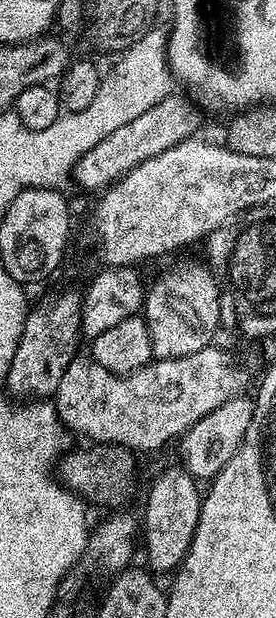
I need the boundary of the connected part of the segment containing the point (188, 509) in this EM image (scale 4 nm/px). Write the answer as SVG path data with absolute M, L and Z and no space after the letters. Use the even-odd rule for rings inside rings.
M184 466L165 468L153 480L149 497L145 500L145 524L143 520L143 540L145 536L145 560L148 571L172 573L181 559L189 553L191 538L201 513L202 489L193 475Z

